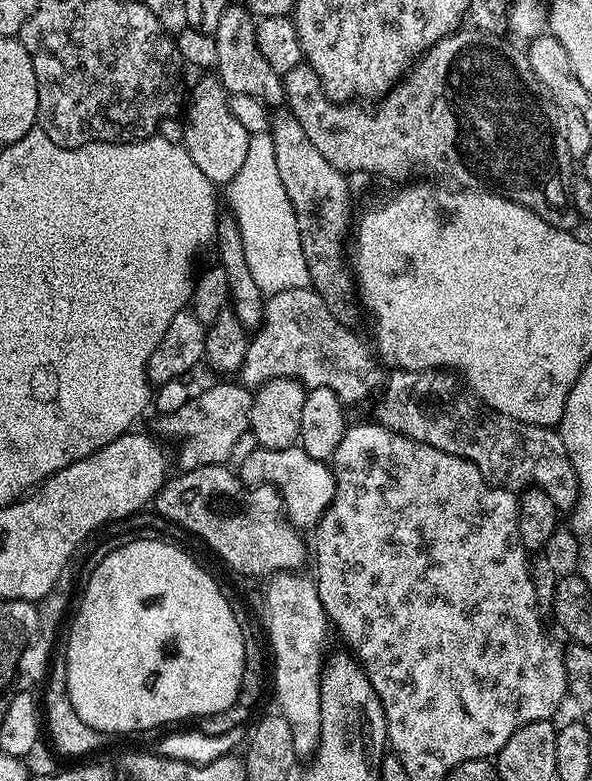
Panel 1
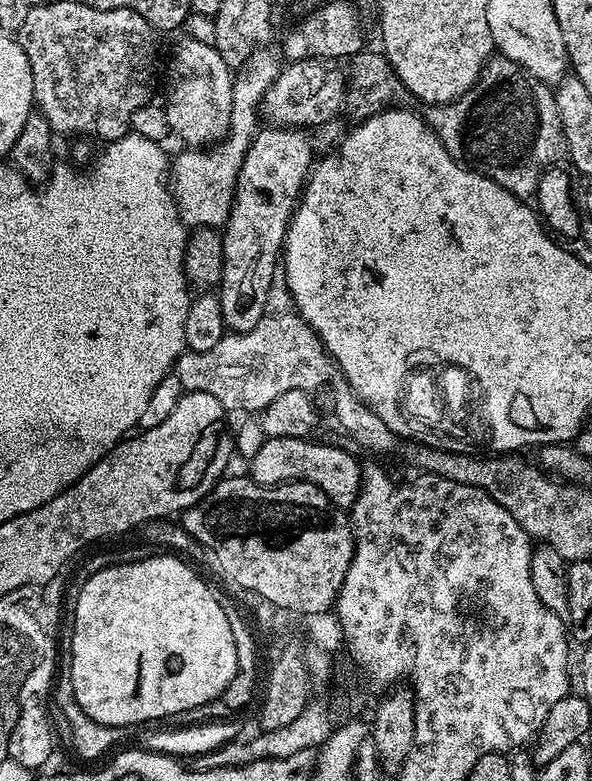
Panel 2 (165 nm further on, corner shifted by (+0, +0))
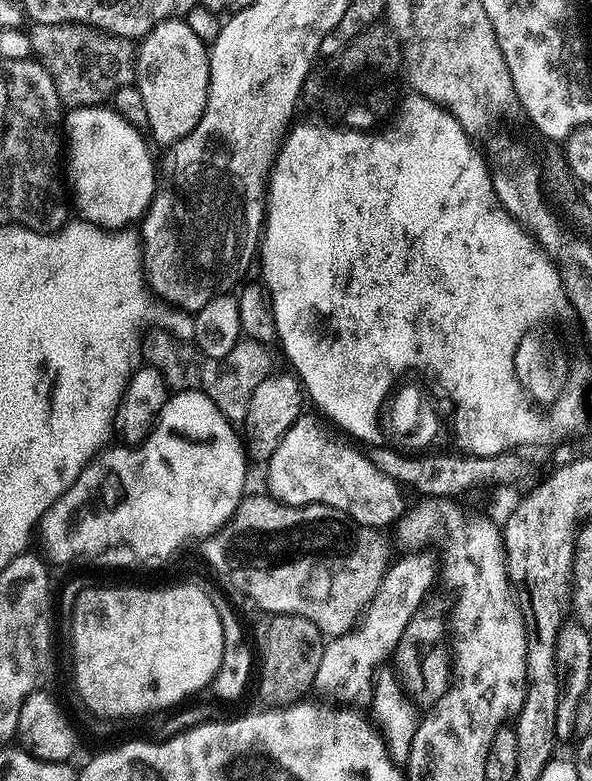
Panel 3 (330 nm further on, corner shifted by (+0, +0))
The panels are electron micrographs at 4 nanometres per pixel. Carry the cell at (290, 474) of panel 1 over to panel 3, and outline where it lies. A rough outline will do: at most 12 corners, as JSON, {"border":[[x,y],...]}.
{"border":[[308,414],[266,461],[281,504],[325,504],[377,530],[401,485]]}

